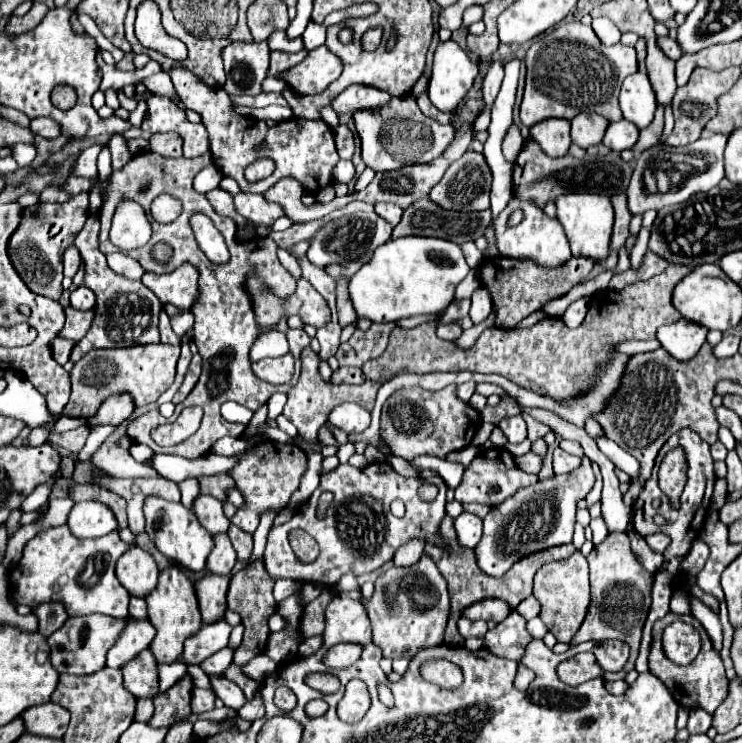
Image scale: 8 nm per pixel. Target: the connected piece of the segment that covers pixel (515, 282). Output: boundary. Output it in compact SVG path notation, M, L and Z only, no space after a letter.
M489 256L481 262L481 282L489 290L495 308L495 326L497 328L515 328L523 318L541 310L549 300L561 298L575 284L583 282L593 268L591 258L573 256L565 264L557 268L537 266L529 258L505 258L505 256Z

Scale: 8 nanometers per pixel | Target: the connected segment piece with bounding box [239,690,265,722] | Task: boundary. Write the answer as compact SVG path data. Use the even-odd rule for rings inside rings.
M257 690L257 696L251 700L251 702L247 702L243 708L239 708L239 716L241 718L245 718L245 720L259 720L259 718L263 718L265 714L263 714L263 708L259 706L259 690Z

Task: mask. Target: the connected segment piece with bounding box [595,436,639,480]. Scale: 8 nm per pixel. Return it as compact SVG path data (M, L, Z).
M601 436L595 440L599 450L623 472L627 472L631 476L631 480L635 480L635 474L639 472L639 462L635 462L635 458L631 454L627 454L621 446L617 446L613 440L609 440L607 436Z

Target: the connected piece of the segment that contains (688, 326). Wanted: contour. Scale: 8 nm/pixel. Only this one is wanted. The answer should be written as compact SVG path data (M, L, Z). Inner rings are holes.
M685 318L657 330L657 340L677 360L691 360L695 352L699 352L699 348L703 346L705 336L707 328L693 324Z

